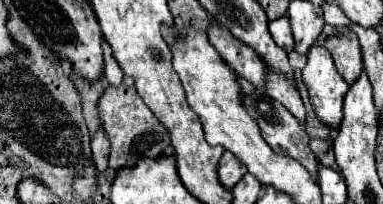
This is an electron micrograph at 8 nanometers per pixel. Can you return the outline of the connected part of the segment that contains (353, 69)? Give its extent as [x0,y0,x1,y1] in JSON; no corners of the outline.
[316,25,364,85]

